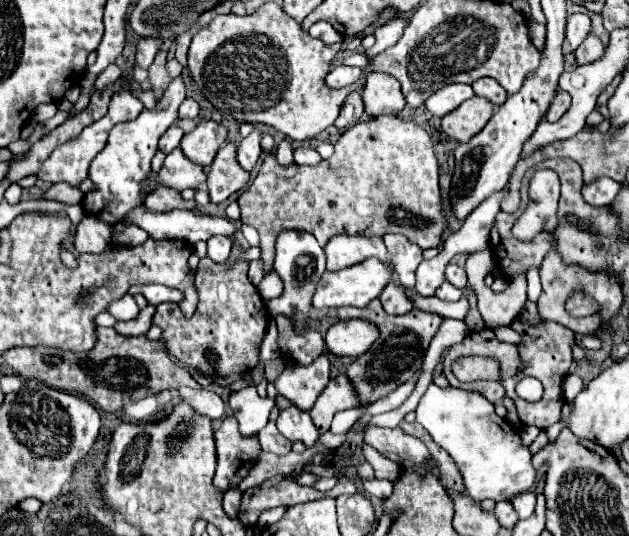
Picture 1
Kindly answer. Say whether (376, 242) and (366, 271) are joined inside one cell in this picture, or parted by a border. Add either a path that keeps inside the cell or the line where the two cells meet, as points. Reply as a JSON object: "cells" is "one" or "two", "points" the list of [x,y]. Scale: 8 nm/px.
{"cells":"two","points":[[327,270],[333,272],[341,271],[357,265],[357,262],[362,262],[372,257],[389,262]]}

